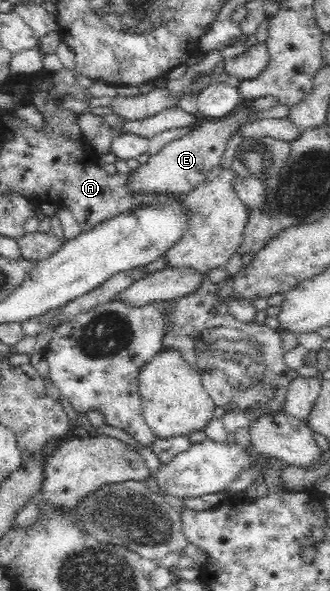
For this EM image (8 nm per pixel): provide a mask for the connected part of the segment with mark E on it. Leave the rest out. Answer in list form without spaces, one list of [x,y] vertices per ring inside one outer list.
[[[243,104],[230,116],[223,119],[205,120],[199,128],[190,130],[186,136],[164,145],[156,154],[150,155],[147,162],[141,164],[128,175],[126,187],[130,193],[157,193],[187,195],[205,176],[218,165],[220,156],[227,146],[230,136],[236,133],[236,128],[246,120],[251,110],[248,104]]]

